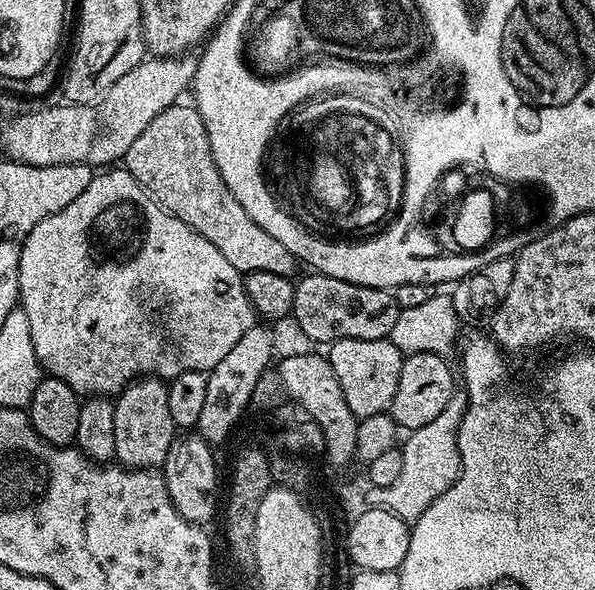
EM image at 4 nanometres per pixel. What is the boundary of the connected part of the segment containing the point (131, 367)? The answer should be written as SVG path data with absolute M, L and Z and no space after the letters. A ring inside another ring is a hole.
M108 168L103 172L93 173L86 192L82 192L62 212L54 212L54 216L46 216L26 236L24 245L20 247L20 296L19 309L26 312L30 319L30 340L34 340L34 356L38 356L41 371L45 375L62 380L74 388L74 392L81 396L115 396L126 389L131 382L141 376L155 376L161 380L177 378L182 372L195 370L210 371L216 367L218 360L223 360L230 348L238 344L245 332L250 332L252 326L257 325L258 315L252 307L251 300L244 287L244 275L206 236L198 236L182 220L178 220L170 212L163 210L154 201L147 190L143 190L130 176L130 172L123 168Z

